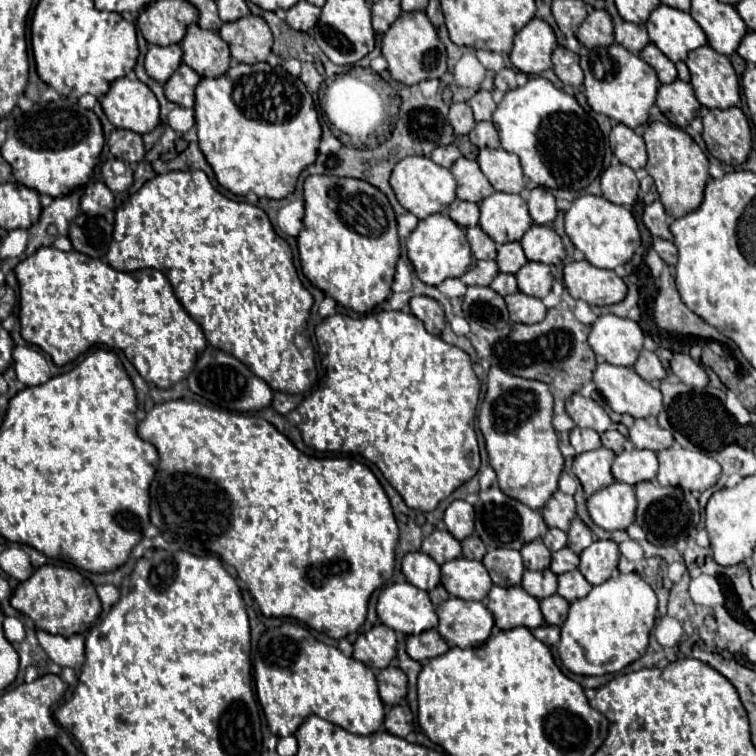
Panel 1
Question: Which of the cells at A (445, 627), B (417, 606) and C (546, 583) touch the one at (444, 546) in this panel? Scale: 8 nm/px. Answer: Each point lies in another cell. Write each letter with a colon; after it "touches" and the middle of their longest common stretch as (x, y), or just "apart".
A: apart
B: apart
C: apart

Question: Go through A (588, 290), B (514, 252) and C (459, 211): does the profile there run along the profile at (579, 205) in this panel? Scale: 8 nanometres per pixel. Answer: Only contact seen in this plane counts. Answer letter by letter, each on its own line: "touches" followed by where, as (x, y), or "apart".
A: touches (599, 266)
B: apart
C: apart

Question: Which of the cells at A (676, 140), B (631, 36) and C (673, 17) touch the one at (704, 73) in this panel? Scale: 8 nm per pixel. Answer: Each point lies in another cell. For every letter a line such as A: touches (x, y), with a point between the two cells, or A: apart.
A: apart
B: apart
C: touches (694, 48)

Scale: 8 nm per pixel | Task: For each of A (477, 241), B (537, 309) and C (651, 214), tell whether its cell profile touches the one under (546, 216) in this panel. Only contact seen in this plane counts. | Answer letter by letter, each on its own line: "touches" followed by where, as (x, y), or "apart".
A: apart
B: apart
C: apart

